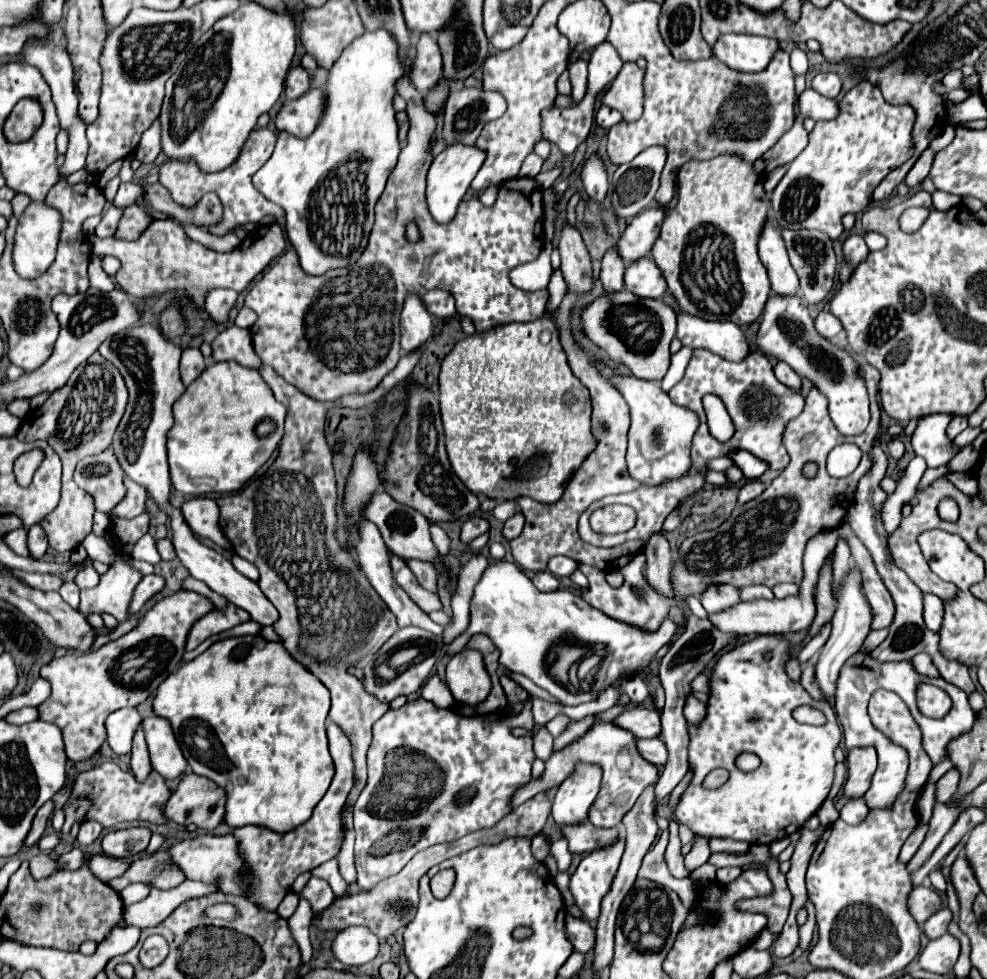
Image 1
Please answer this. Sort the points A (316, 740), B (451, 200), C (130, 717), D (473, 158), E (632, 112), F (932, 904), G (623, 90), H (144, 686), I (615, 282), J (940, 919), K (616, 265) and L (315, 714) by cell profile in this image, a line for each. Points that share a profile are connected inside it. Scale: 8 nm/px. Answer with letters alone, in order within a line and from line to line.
A L
B D
C
E G
F
H
I K
J

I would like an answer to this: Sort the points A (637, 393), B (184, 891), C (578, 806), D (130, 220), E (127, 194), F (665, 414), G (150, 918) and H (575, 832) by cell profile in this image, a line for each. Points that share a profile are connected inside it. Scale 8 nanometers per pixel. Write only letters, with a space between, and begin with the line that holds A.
A F
B G
C
D
E
H

